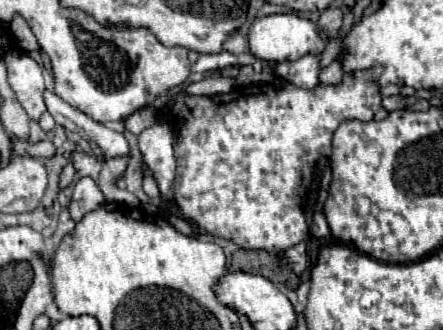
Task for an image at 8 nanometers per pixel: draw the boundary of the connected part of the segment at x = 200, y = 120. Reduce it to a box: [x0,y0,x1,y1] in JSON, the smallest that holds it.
[160,67,382,255]

